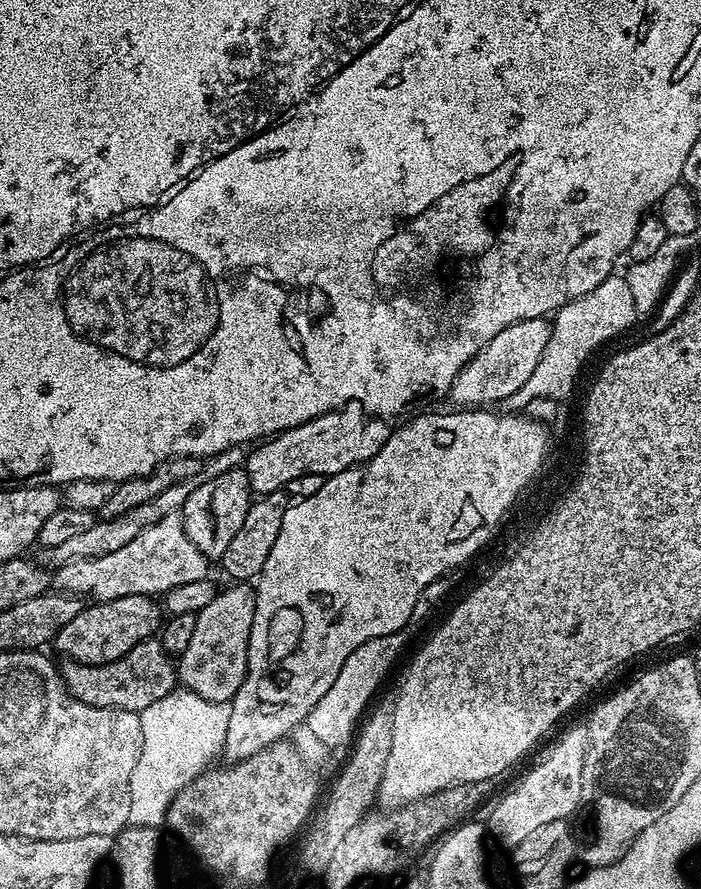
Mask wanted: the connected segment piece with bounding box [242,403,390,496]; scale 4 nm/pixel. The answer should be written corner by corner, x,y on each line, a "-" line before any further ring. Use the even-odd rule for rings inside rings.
350,403
335,412
327,412
310,422
288,428
278,436
265,439
251,449
253,452
247,453
242,467
248,473
248,487
253,493
265,496
306,474
327,478
347,468
363,466
388,441
388,424
387,419
373,418
359,404

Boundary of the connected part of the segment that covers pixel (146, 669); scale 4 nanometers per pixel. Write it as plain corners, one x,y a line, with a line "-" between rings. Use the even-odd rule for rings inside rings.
156,638
138,642
134,650
109,664
83,664
69,659
63,663
58,668
59,679
63,680
68,693
90,706
121,708
140,713
146,710
146,706
158,702
158,698
166,698
178,688
177,665

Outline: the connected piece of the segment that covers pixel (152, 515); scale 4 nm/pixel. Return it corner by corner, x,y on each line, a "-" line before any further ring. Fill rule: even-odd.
196,480
178,482
178,486
170,486
170,490
162,490
162,494
158,494
158,498
150,498
150,502
142,502
142,506
134,506
134,510
130,510
118,518
97,519
96,524
90,526
90,530
85,530
75,538
68,539
62,546
47,549
43,553
45,560
43,563
48,566
59,566
69,564
71,560
89,560
90,558
102,558
102,554
114,554
114,550
119,550
120,547
126,546
126,542
138,538
138,534
142,534
142,530
146,530
146,526
154,526
154,522
162,522
162,518
166,518
166,514
180,512
186,498
190,498
190,494
196,486

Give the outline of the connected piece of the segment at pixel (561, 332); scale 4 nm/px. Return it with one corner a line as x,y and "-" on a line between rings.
618,274
608,276
594,290
564,304
553,315
551,337
536,370
520,390
504,401
505,409
522,412
539,399
561,401
573,390
586,360
602,344
626,331
635,320
638,320
638,315
631,291
625,277

